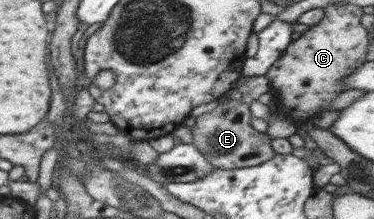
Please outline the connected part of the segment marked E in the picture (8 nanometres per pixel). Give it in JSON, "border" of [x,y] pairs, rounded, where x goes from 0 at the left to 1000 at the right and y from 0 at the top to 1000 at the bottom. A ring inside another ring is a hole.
{"border":[[[607,452],[575,498],[548,516],[508,562],[516,658],[548,708],[570,763],[634,772],[698,753],[738,703],[725,671],[725,635],[711,607],[671,575],[671,493],[647,457]]]}

